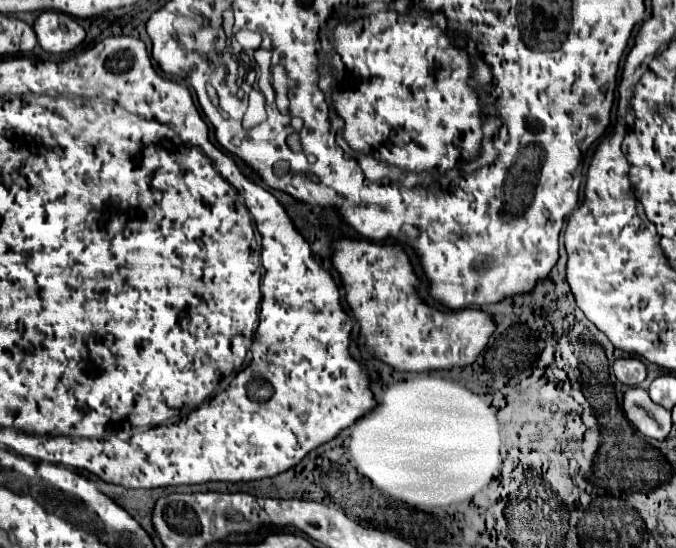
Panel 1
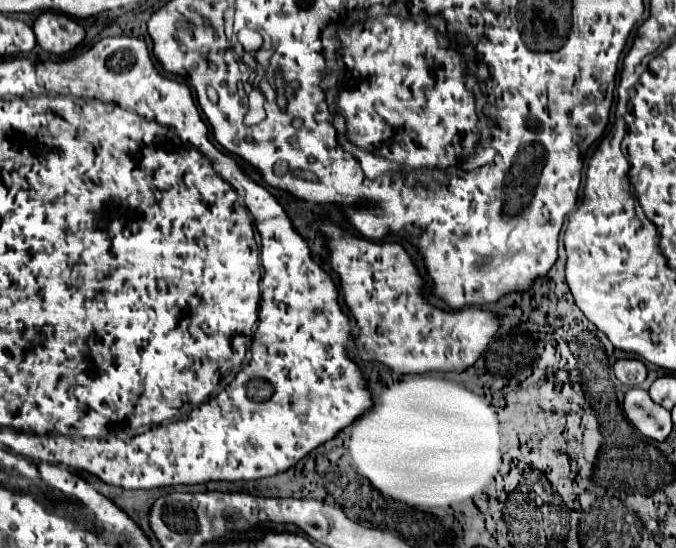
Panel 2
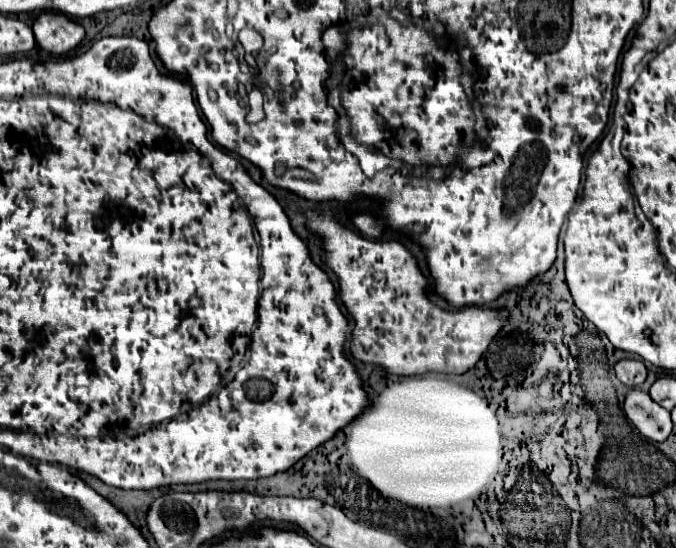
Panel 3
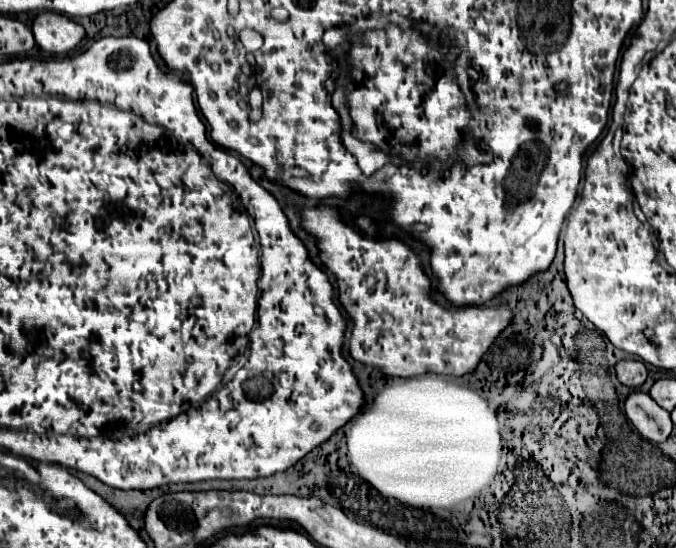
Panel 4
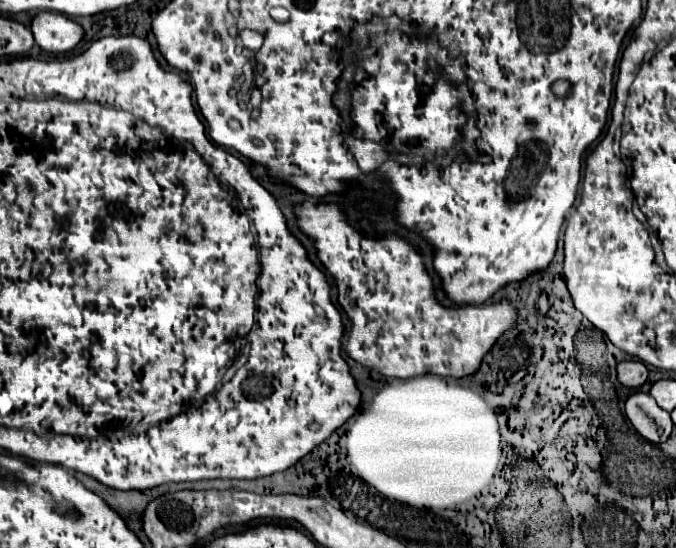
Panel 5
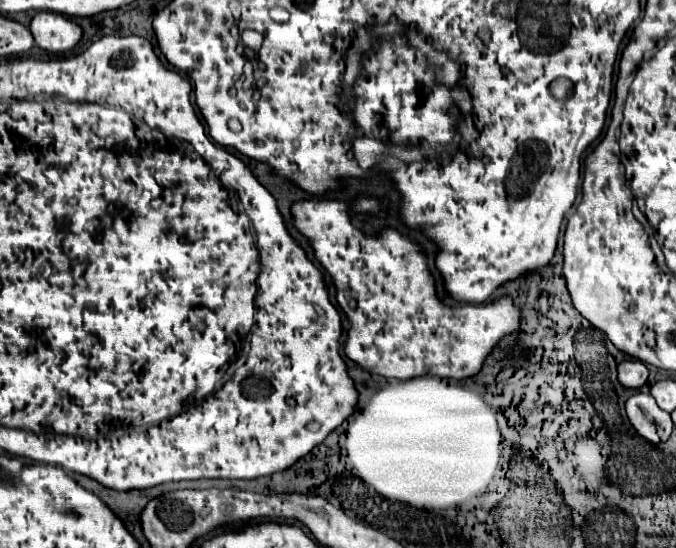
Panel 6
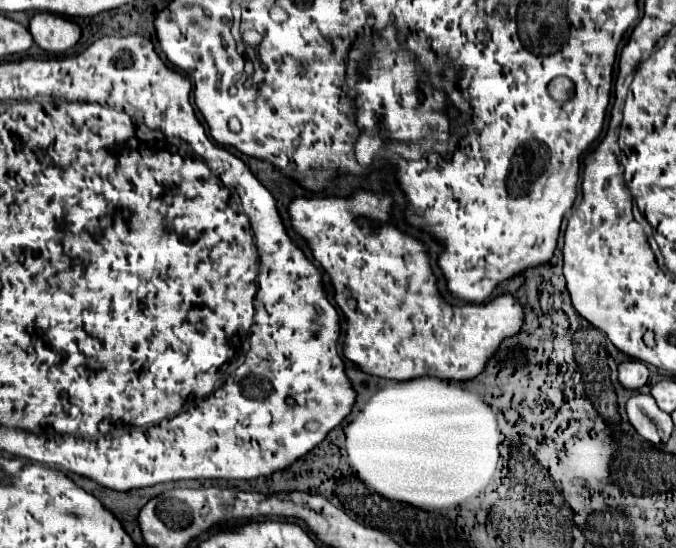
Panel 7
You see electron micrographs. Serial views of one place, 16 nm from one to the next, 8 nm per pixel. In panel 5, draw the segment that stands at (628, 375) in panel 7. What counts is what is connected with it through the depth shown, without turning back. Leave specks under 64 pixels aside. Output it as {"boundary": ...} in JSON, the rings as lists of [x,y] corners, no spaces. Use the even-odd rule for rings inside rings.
{"boundary":[[[624,360],[618,364],[618,380],[626,388],[640,388],[648,380],[648,368],[640,360]]]}

